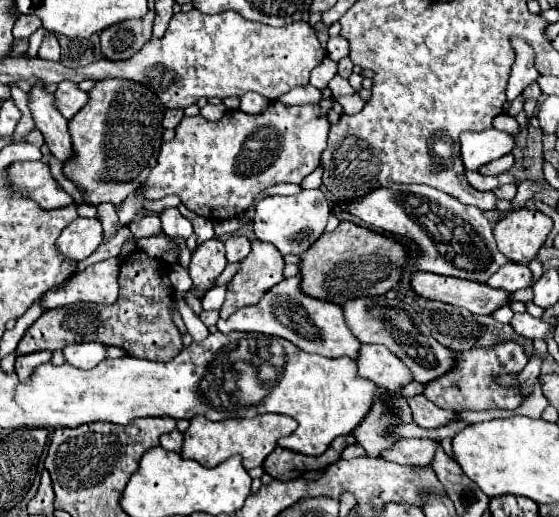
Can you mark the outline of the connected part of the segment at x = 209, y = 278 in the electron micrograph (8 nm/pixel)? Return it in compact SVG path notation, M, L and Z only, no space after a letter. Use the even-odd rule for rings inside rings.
M218 238L206 240L198 246L198 250L192 254L190 262L190 278L194 282L192 292L202 298L202 294L212 288L214 278L220 276L220 272L226 268L226 256L224 256L224 242Z

